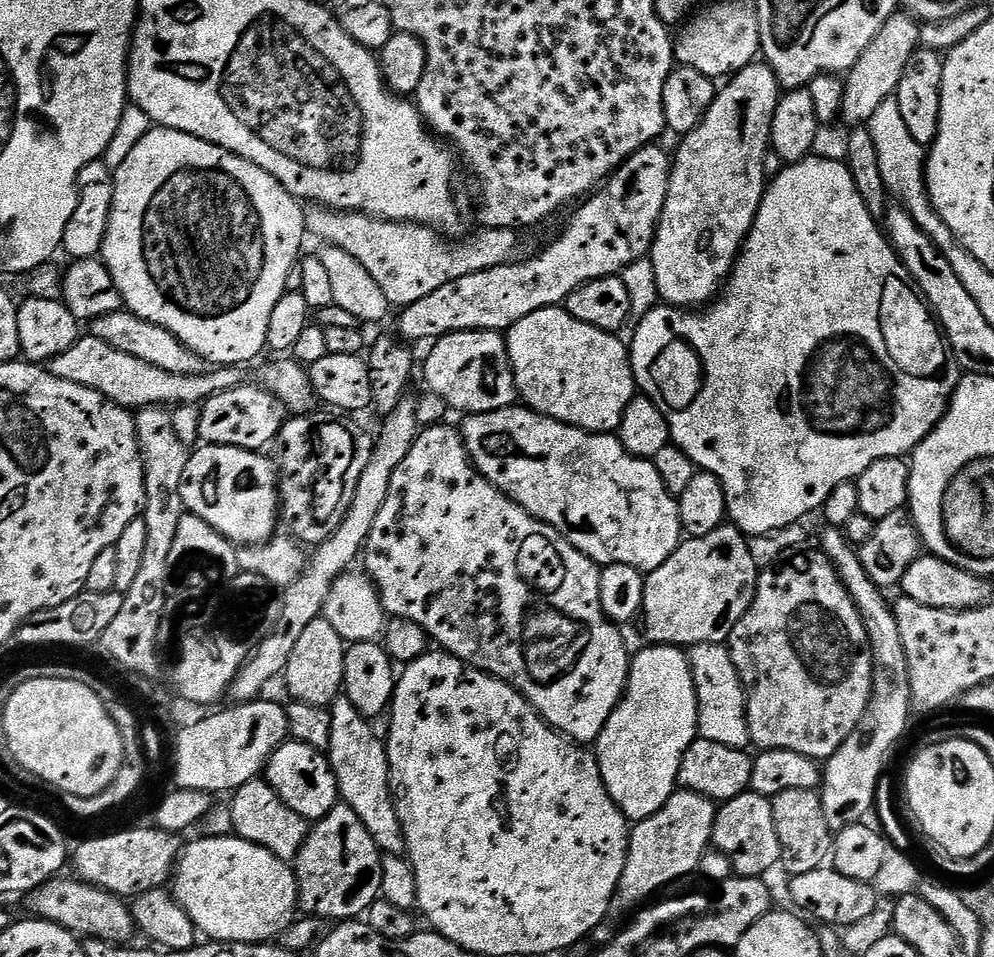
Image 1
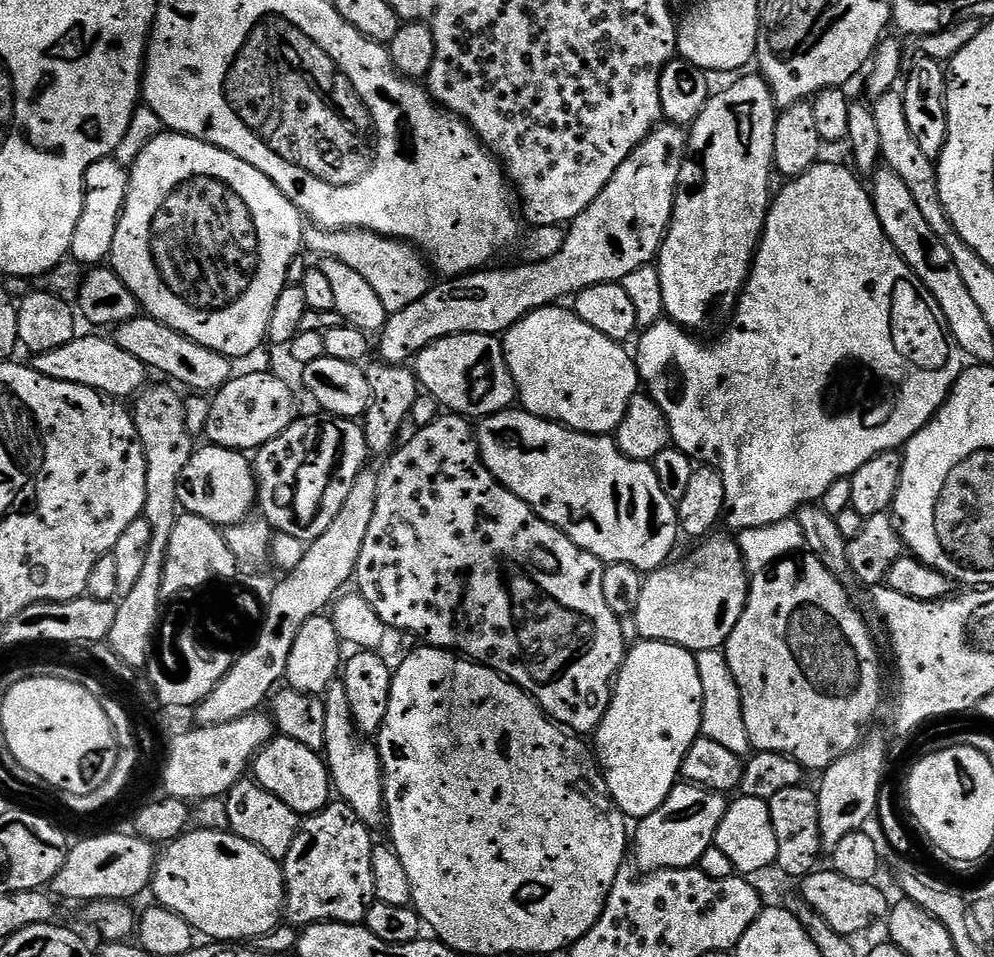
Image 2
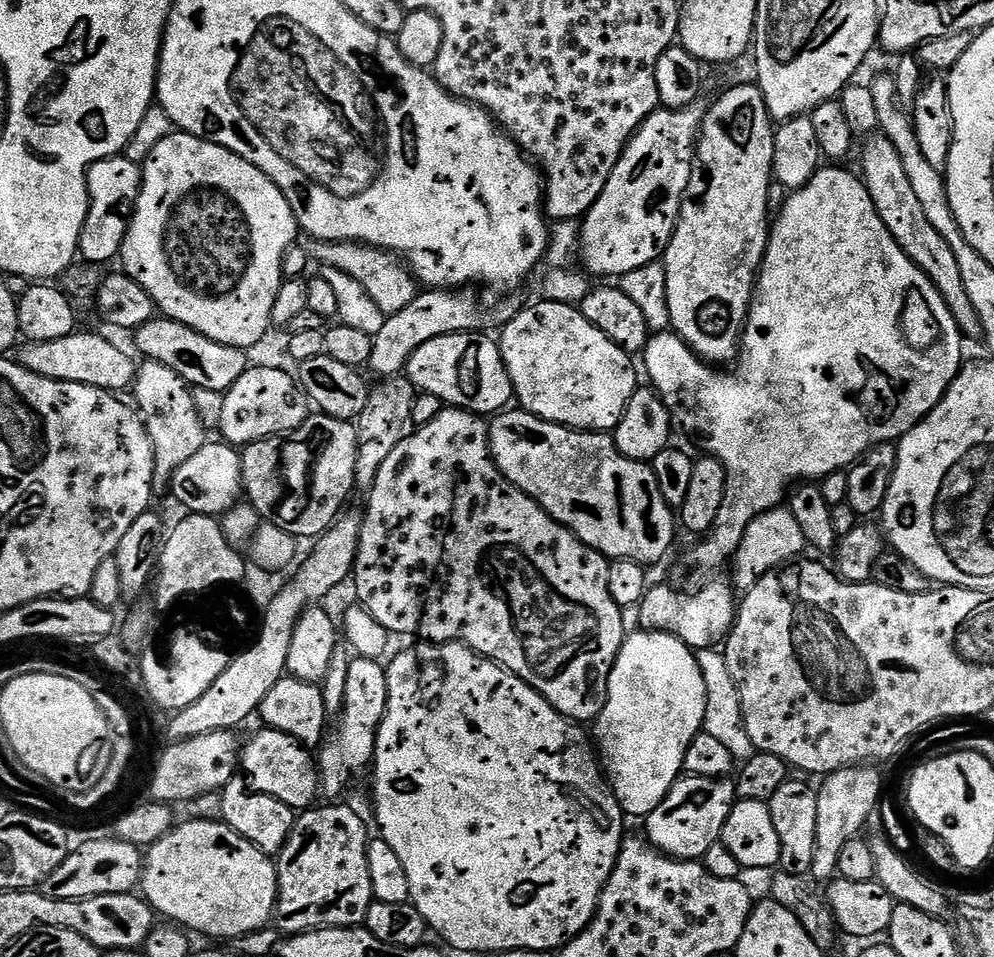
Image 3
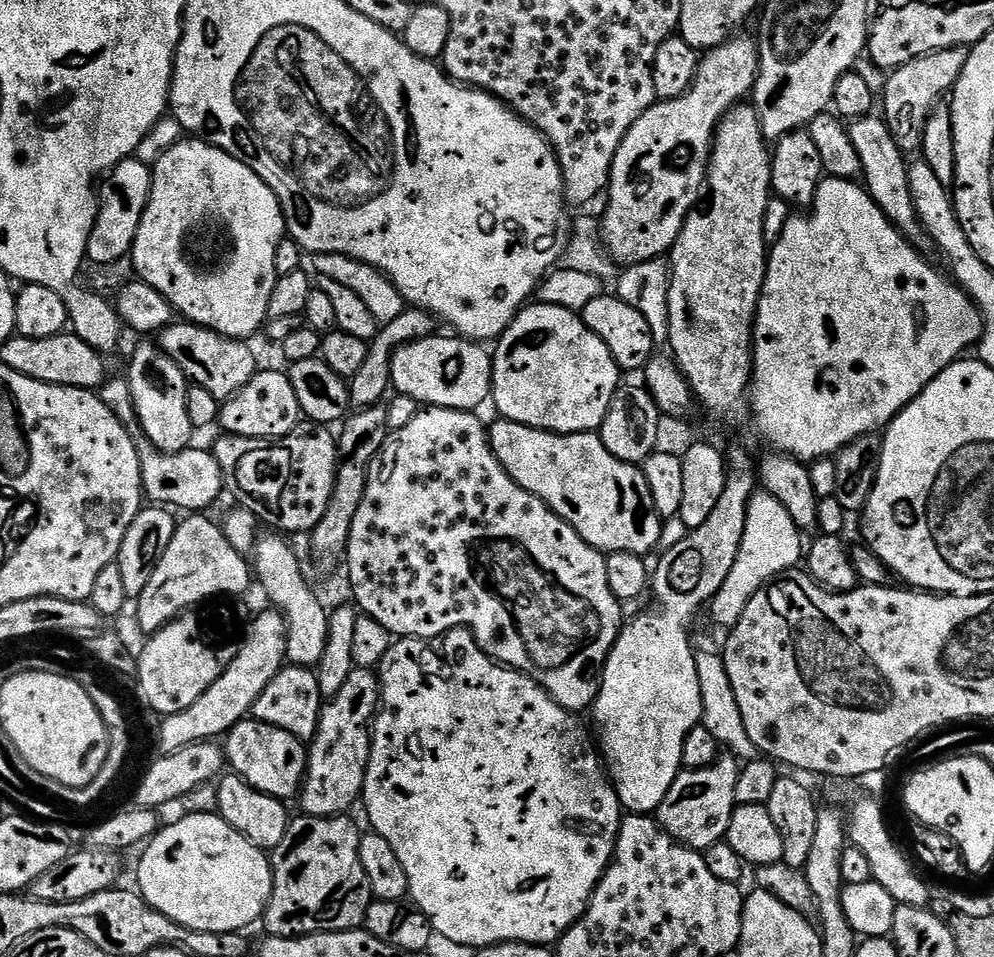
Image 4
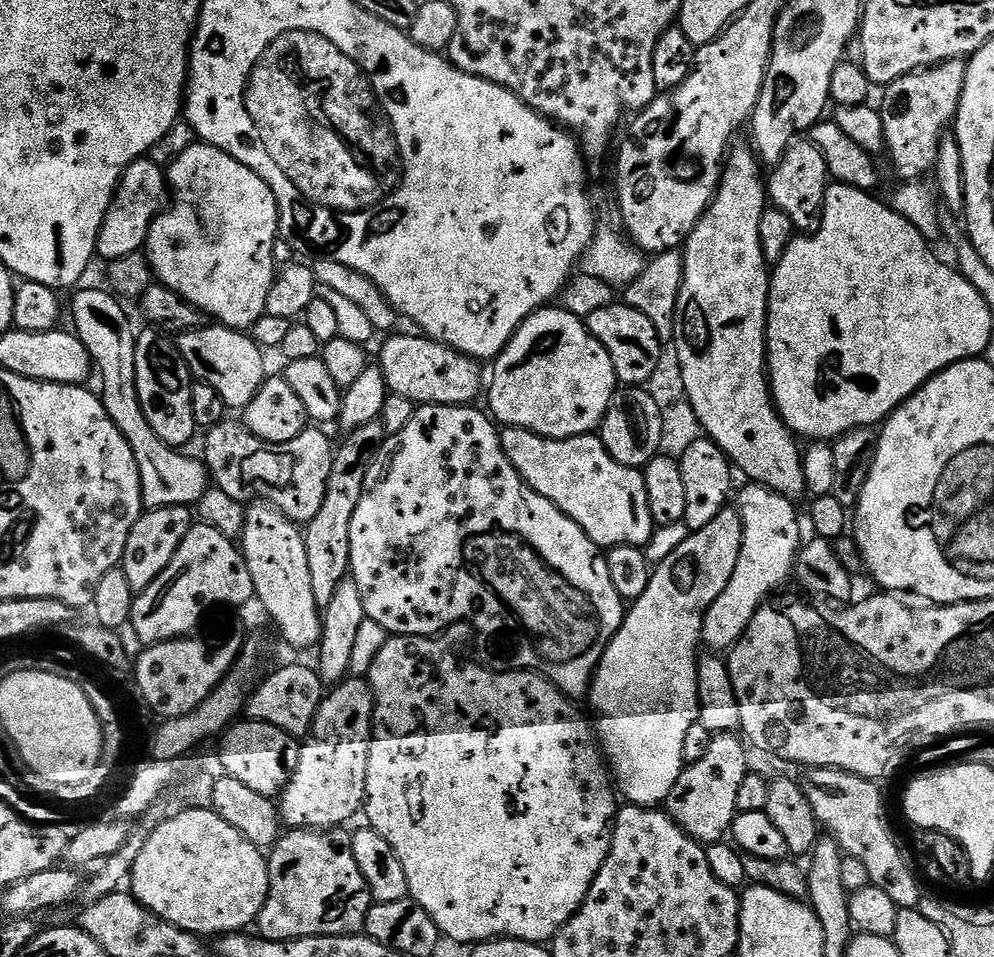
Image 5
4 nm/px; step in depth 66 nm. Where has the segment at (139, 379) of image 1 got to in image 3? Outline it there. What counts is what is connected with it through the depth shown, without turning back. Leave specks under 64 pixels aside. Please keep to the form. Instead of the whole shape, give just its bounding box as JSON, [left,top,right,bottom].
[18,330,137,394]

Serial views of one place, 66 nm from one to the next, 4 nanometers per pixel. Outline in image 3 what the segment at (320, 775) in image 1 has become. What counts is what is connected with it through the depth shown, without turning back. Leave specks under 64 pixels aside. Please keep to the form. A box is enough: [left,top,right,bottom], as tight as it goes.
[239,727,321,810]

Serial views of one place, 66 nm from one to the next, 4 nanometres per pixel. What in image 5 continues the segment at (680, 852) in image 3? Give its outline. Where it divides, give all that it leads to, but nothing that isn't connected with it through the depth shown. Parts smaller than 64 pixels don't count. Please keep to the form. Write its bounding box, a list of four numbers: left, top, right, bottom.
[666,732,750,846]

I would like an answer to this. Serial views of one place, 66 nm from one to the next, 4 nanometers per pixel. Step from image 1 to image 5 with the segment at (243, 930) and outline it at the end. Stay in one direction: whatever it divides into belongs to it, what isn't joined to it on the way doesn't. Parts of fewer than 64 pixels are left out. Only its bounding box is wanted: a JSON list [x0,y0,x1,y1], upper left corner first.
[132,808,268,938]

